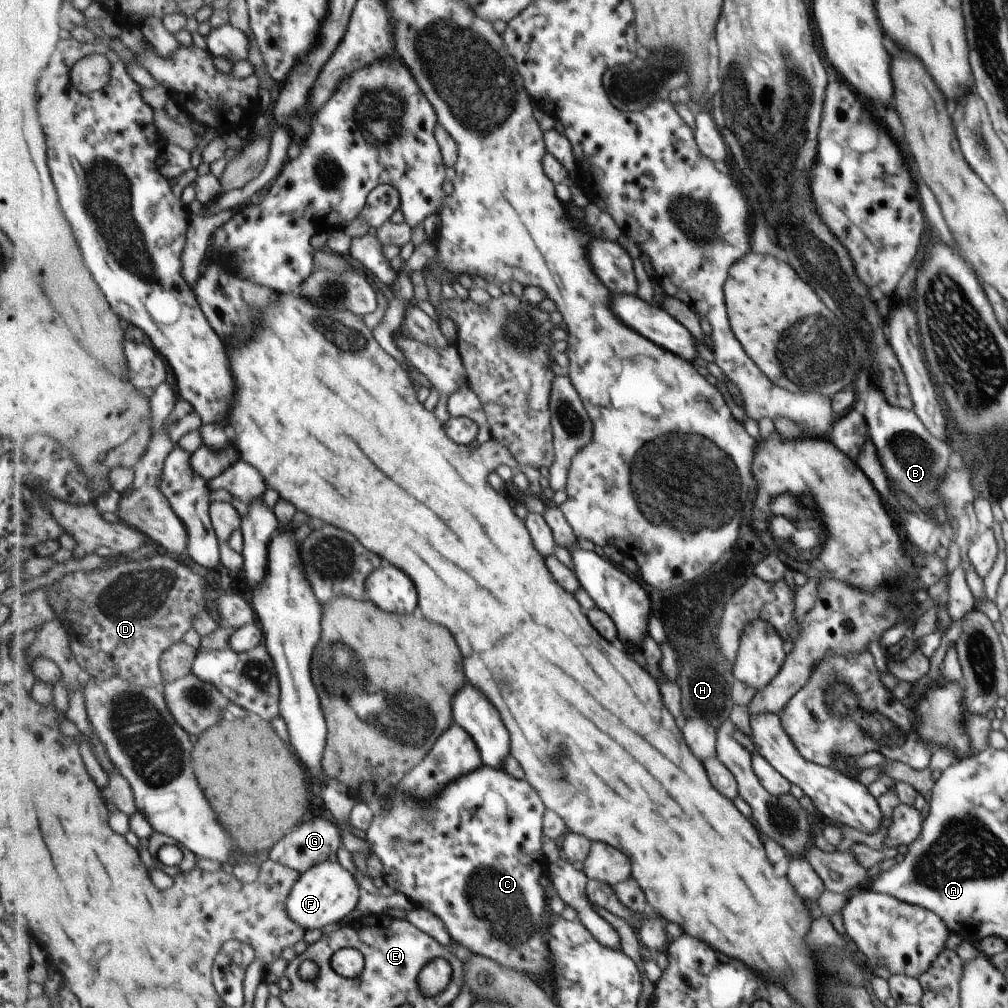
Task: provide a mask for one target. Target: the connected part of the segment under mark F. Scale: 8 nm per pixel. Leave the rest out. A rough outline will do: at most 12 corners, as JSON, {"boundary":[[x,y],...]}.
{"boundary":[[338,861],[302,873],[287,901],[307,930],[359,904],[360,884]]}

